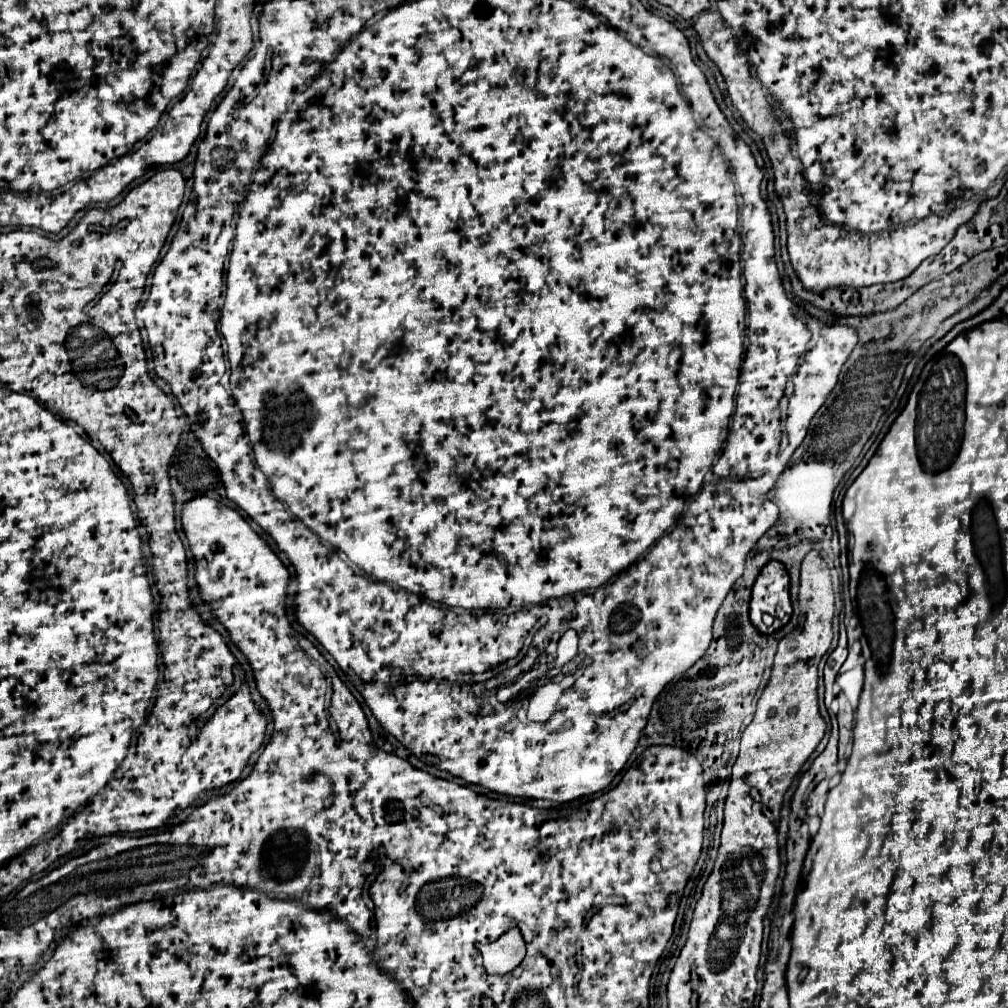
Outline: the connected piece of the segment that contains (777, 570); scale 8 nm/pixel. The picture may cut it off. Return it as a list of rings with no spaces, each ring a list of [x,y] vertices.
[[[769,561],[753,585],[751,623],[761,633],[771,635],[789,623],[791,611],[789,573],[783,563]]]

